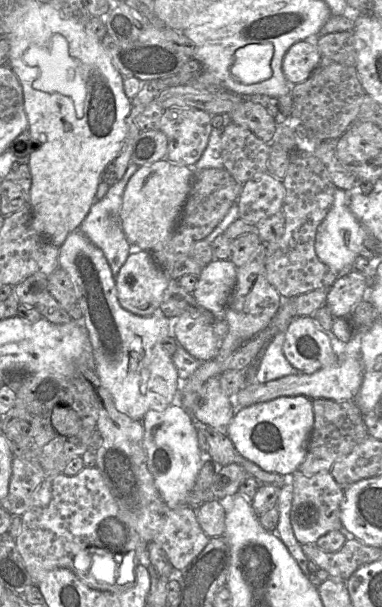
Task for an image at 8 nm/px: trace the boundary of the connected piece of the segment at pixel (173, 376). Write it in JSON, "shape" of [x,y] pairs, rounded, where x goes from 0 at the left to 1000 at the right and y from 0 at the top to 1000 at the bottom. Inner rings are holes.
{"shape":[[[207,377],[183,384],[154,409],[154,440],[181,453],[191,468],[202,504],[217,519],[220,542],[241,568],[251,613],[306,674],[346,690],[369,694],[387,675],[429,674],[461,662],[474,626],[450,588],[427,573],[435,555],[463,560],[453,545],[461,526],[437,524],[419,507],[390,521],[364,521],[327,511],[312,499],[301,460],[270,415]]]}

